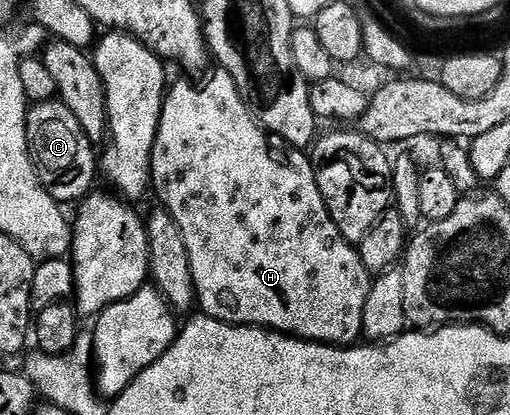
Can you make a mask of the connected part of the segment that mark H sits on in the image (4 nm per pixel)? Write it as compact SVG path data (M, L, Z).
M222 68L216 71L216 74L204 86L190 86L187 82L179 82L175 87L172 85L166 91L159 131L155 137L151 157L153 194L163 201L160 203L173 216L177 228L181 228L185 248L189 252L189 268L193 268L193 284L198 305L208 318L215 318L219 322L229 322L232 326L261 326L265 330L273 330L309 342L350 348L360 341L363 334L363 313L365 300L369 300L372 275L367 273L358 249L352 243L347 242L345 236L341 236L337 224L333 224L333 216L329 216L329 208L325 208L321 188L317 188L315 167L307 160L303 160L300 166L286 166L271 151L264 127L257 121L254 113L250 114L247 111L250 110L248 103L243 101L237 84L229 76L229 72Z

